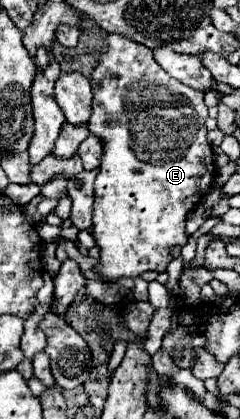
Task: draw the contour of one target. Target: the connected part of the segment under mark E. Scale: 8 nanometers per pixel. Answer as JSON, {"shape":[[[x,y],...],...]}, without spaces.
{"shape":[[[107,33],[99,63],[91,73],[91,87],[93,115],[89,119],[89,131],[103,143],[93,203],[93,237],[99,247],[99,263],[95,265],[95,271],[103,281],[139,277],[145,271],[165,273],[167,265],[173,261],[173,247],[183,247],[189,239],[185,233],[187,213],[199,205],[213,181],[215,163],[213,149],[207,143],[205,93],[167,75],[153,59],[149,47],[115,33]]]}

